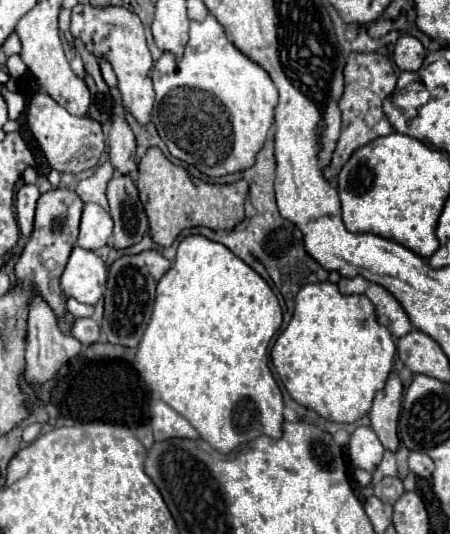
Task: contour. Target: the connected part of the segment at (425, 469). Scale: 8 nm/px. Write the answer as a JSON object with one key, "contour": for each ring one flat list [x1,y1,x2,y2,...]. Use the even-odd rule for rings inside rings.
{"contour":[[411,452,409,470,419,478,429,478,433,474,433,460,423,452]]}

